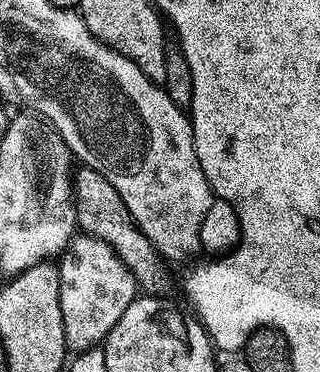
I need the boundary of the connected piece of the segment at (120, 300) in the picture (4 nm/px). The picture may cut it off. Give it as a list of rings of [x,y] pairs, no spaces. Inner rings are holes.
[[[75,235],[70,240],[70,244],[62,250],[57,266],[60,315],[64,315],[67,346],[74,351],[101,346],[139,292],[140,286],[132,271],[111,245],[87,235]]]

